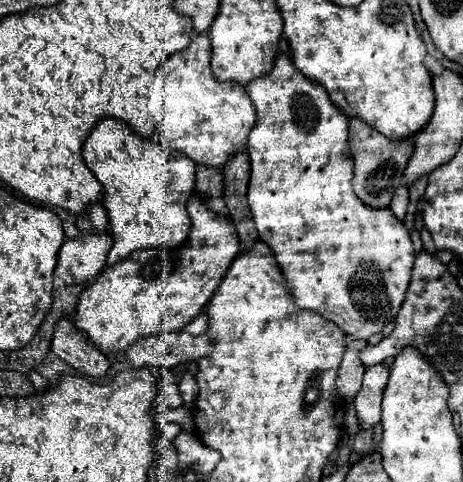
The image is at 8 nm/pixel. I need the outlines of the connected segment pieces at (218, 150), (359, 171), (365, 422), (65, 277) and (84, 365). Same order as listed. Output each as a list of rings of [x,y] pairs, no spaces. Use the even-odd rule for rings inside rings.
[[[208,35],[194,37],[188,49],[174,53],[164,63],[164,71],[166,71],[164,83],[158,89],[158,93],[152,101],[154,103],[152,111],[150,111],[154,125],[156,125],[156,133],[160,137],[160,143],[166,149],[188,155],[188,159],[192,159],[196,165],[208,163],[208,167],[222,169],[230,157],[234,157],[236,153],[242,153],[246,149],[248,133],[252,131],[252,127],[256,123],[256,111],[252,107],[252,101],[250,101],[246,89],[240,87],[238,83],[218,83],[214,79],[214,75],[210,71],[210,39],[208,39]]]
[[[350,119],[350,135],[348,135],[348,149],[354,159],[354,193],[362,203],[366,203],[372,209],[384,209],[390,205],[390,199],[404,183],[404,167],[414,151],[414,145],[410,141],[390,141],[376,129],[368,127],[360,119]]]
[[[372,365],[366,369],[362,389],[354,399],[360,429],[372,429],[374,425],[380,423],[380,415],[382,415],[380,403],[388,377],[390,377],[390,369],[386,365]]]
[[[82,233],[76,239],[66,241],[58,253],[54,275],[60,277],[64,285],[90,281],[104,267],[110,247],[112,237],[108,233]]]
[[[62,317],[58,321],[50,347],[62,361],[66,361],[70,367],[74,367],[76,371],[80,371],[86,377],[100,379],[106,375],[106,371],[110,367],[104,353],[100,353],[90,343],[86,333],[78,331],[72,325],[72,319]]]

